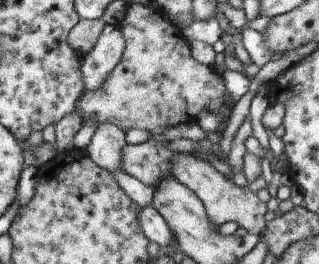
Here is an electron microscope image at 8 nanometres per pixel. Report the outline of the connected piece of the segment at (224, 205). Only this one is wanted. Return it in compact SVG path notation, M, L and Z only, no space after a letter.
M174 152L172 176L201 200L208 218L218 229L224 223L235 222L250 234L261 236L264 232L266 228L265 214L268 209L266 204L251 192L249 186L240 188L229 177L217 172L209 162L198 160L191 153Z

